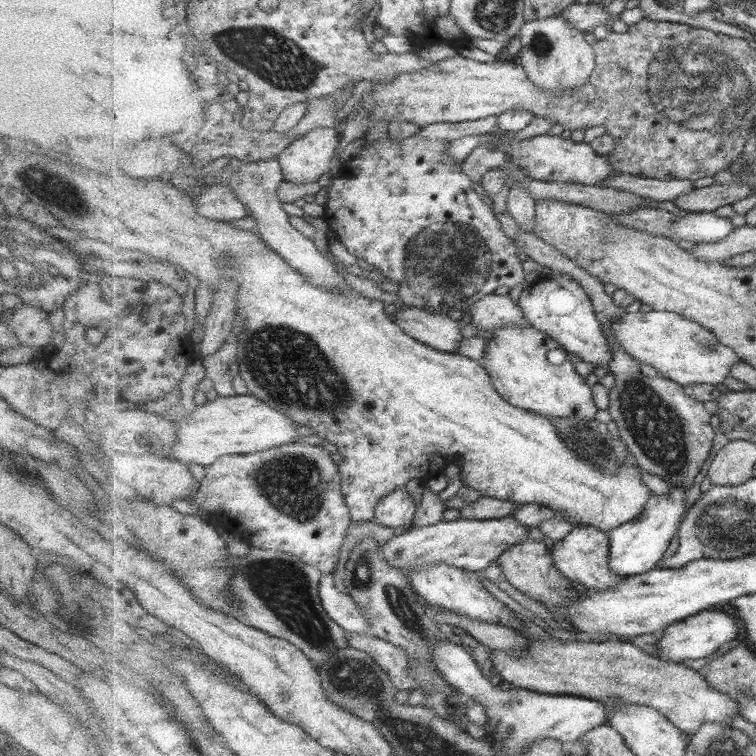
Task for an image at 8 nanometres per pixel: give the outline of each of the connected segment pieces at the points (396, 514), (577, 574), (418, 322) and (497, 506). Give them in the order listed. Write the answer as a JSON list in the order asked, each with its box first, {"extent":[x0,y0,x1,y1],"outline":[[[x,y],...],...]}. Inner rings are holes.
[{"extent":[375,487,417,529],"outline":[[[401,487],[381,498],[376,508],[375,520],[386,527],[399,529],[414,524],[417,509],[413,496]]]},{"extent":[551,526,626,590],"outline":[[[581,526],[573,530],[567,538],[554,542],[551,553],[557,568],[573,582],[579,582],[585,588],[607,590],[616,587],[626,576],[614,573],[610,565],[612,551],[611,533],[595,526]]]},{"extent":[397,306,463,353],"outline":[[[404,306],[397,310],[397,324],[404,328],[407,335],[412,335],[419,342],[445,352],[457,353],[459,342],[463,340],[460,322],[447,315],[421,309]]]},{"extent":[461,496,520,520],"outline":[[[480,496],[476,501],[461,509],[463,519],[493,520],[501,517],[511,517],[520,507],[515,501],[504,501],[491,497]]]}]

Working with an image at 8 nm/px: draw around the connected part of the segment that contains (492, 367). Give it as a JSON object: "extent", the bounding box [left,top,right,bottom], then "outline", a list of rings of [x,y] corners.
{"extent":[482,324,598,420],"outline":[[[509,324],[495,330],[493,336],[486,340],[482,362],[492,375],[493,387],[513,406],[557,420],[571,417],[594,419],[598,408],[593,390],[576,371],[571,357],[567,357],[561,365],[551,365],[547,360],[549,350],[560,347],[556,339],[536,327]]]}

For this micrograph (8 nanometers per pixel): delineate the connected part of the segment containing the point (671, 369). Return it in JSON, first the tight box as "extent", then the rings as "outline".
{"extent":[611,310,741,387],"outline":[[[652,310],[625,313],[625,316],[615,318],[611,327],[616,332],[616,341],[639,363],[649,364],[660,376],[683,387],[723,384],[732,373],[732,368],[741,361],[736,350],[725,346],[709,328],[673,312]]]}

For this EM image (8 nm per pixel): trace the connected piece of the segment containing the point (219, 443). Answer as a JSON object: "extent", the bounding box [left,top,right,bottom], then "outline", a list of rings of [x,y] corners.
{"extent":[172,396,299,467],"outline":[[[244,396],[218,397],[197,406],[187,417],[179,420],[178,439],[172,454],[182,463],[195,463],[206,467],[227,455],[253,454],[279,448],[299,440],[299,426],[288,414],[275,410],[259,398]]]}

